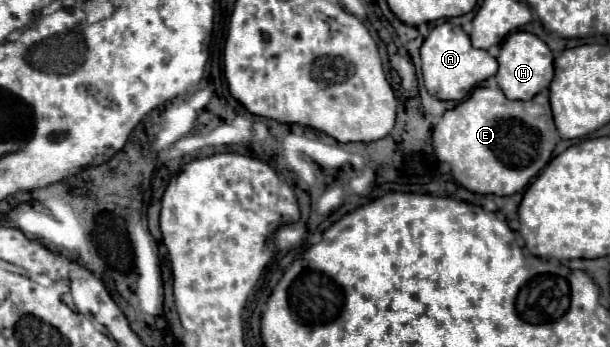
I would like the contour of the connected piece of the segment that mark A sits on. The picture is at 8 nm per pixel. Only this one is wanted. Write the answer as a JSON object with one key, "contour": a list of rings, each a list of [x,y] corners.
{"contour":[[[450,22],[438,24],[430,36],[424,40],[420,48],[422,56],[422,76],[424,76],[424,86],[430,96],[438,100],[454,100],[460,102],[470,96],[470,92],[484,80],[496,74],[498,62],[492,58],[486,50],[478,50],[470,44],[470,36],[460,28]]]}

